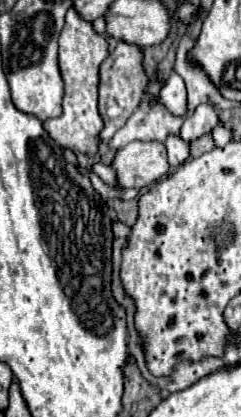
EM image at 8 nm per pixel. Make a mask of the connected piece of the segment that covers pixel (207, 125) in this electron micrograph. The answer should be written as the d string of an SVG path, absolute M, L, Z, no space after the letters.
M199 104L191 116L185 118L181 126L181 138L185 142L193 142L205 134L209 134L219 122L217 112L209 104Z

